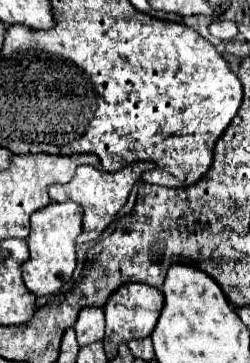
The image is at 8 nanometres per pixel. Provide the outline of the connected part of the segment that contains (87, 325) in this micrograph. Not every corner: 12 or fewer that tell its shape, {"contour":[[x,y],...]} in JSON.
{"contour":[[103,309],[79,311],[75,331],[81,347],[103,339]]}

